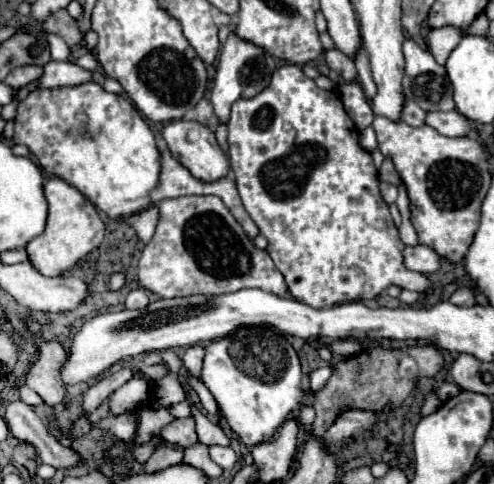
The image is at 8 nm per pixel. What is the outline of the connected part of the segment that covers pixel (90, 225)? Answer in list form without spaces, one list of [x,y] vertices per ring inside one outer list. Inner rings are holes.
[[[52,177],[44,185],[44,193],[50,205],[48,213],[48,225],[46,231],[38,237],[34,237],[26,251],[30,255],[32,265],[46,277],[62,275],[78,265],[88,253],[92,253],[104,239],[104,221],[100,219],[96,207],[70,183],[66,183],[60,177]]]

